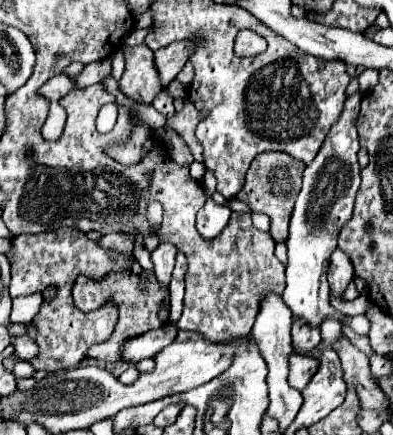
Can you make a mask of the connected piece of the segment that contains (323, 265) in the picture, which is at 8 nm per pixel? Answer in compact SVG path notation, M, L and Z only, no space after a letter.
M359 90L347 96L339 122L331 126L319 154L303 172L303 188L295 202L295 210L291 216L291 226L289 226L289 238L287 238L289 266L287 266L287 288L283 292L283 300L297 318L301 318L303 322L311 326L319 326L325 316L333 316L340 322L348 324L357 334L367 335L370 330L370 321L366 316L339 314L337 310L329 306L327 280L329 256L337 246L337 236L339 236L341 226L351 218L355 194L361 182L359 164L357 164L359 140L357 140L357 128L355 128L355 118L359 114L361 98L363 94Z

